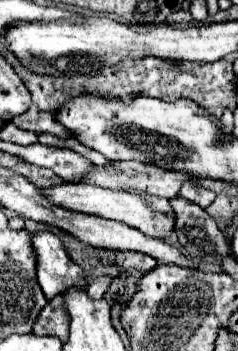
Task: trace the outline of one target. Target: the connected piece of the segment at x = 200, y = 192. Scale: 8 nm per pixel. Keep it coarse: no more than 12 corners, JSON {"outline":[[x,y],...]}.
{"outline":[[193,180],[183,184],[179,196],[207,208],[215,192]]}

